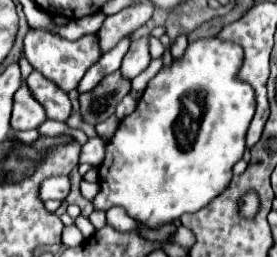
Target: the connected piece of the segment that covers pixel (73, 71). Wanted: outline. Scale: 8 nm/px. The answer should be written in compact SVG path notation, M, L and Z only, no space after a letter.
M30 30L24 38L24 56L32 64L34 70L44 74L48 80L52 80L64 92L70 92L78 86L78 82L82 80L86 70L92 64L96 64L102 54L100 54L100 48L96 46L96 36L94 34L70 42L70 40L52 36L50 32L44 32L44 30Z

